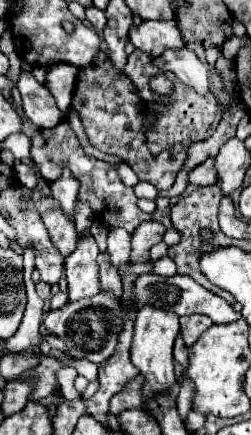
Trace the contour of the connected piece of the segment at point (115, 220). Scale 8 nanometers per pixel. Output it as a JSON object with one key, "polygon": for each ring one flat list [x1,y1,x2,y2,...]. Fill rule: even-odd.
{"polygon":[[62,123,58,125,56,129,38,129,34,131,32,135,32,149,30,149,30,157,34,159,34,163,38,165,42,177,52,183,56,179,60,179,62,175,62,167,68,165,70,173,74,179,80,181,80,191,78,191,78,201,88,201,88,197,96,197,110,213,110,221,106,221,106,229,114,229,114,227,122,227,126,229,130,235,136,231,136,227,142,223,142,221,152,221,152,215,148,213,142,213,138,207,136,207,136,195,130,187,126,187,118,173,116,173,116,167,110,165,110,163,104,163,104,161,98,161,98,159,92,159,84,153,78,137,74,135,70,123]]}

